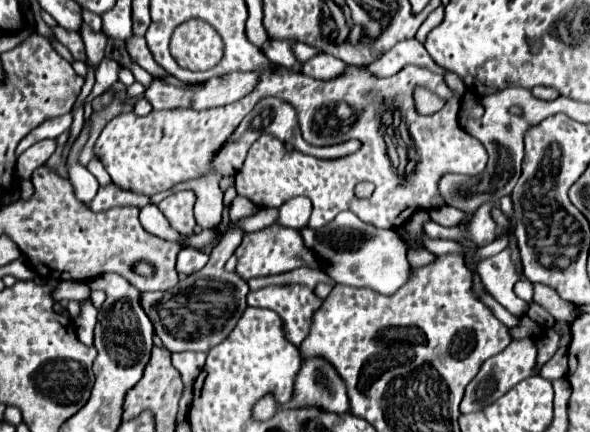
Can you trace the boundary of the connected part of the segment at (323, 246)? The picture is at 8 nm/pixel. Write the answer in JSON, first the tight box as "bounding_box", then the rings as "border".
{"bounding_box":[302,212,412,294],"border":[[[352,212],[338,214],[330,224],[320,230],[312,230],[308,226],[302,228],[302,238],[306,248],[318,252],[322,260],[330,266],[328,276],[338,284],[346,284],[352,288],[372,288],[380,294],[394,294],[406,280],[410,280],[412,266],[406,258],[404,244],[394,230],[378,230],[370,224],[358,220]]]}

